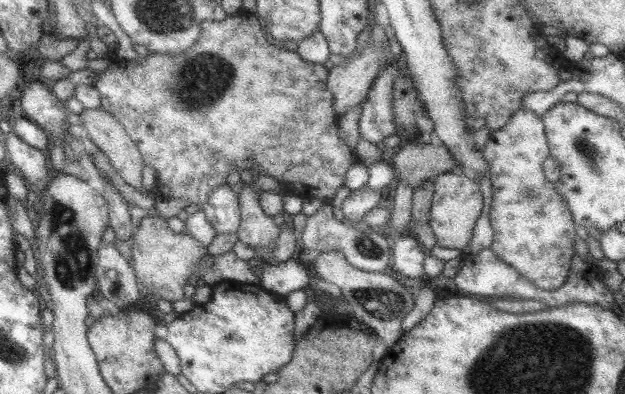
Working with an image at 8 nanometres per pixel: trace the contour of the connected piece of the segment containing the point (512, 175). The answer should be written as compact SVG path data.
M520 107L510 116L504 127L490 132L481 149L487 165L490 165L487 177L491 180L493 189L488 214L493 239L488 248L499 260L507 263L540 291L555 290L563 286L570 271L571 257L575 255L573 241L577 237L565 199L557 193L555 183L549 183L543 175L543 160L549 155L549 145L544 131L540 116Z

